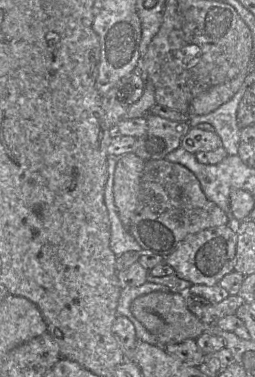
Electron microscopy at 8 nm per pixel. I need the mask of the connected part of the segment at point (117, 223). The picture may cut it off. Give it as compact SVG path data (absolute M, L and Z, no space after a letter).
M108 155L108 179L104 191L104 203L107 207L111 224L110 248L117 256L128 251L144 251L129 230L124 227L119 218L118 210L115 205L113 186L114 172L118 159L119 158L115 158L115 156Z

